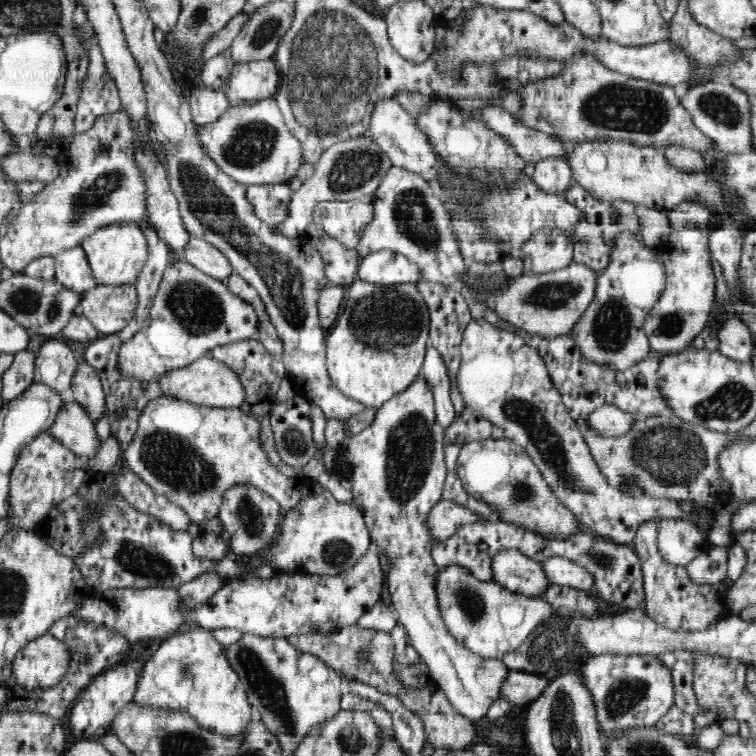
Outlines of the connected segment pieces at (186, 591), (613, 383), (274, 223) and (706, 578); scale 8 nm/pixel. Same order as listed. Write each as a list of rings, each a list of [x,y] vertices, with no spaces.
[[[206,572],[192,581],[181,584],[177,590],[180,592],[180,607],[184,609],[195,609],[196,606],[206,602],[217,590],[220,590],[226,582],[217,572]]]
[[[462,288],[462,295],[469,305],[472,319],[484,319],[502,331],[515,333],[528,346],[538,350],[538,355],[544,360],[553,385],[560,393],[563,405],[567,408],[567,413],[575,421],[587,419],[589,414],[592,414],[596,408],[600,408],[604,404],[614,404],[620,410],[635,414],[640,419],[662,414],[671,415],[671,408],[664,401],[663,396],[659,394],[659,388],[655,384],[655,376],[657,375],[658,366],[660,366],[660,362],[655,356],[642,360],[632,370],[628,369],[624,372],[603,368],[585,358],[581,354],[580,347],[574,343],[570,336],[546,340],[501,320],[498,314],[492,310],[486,310],[486,308],[480,310],[480,306],[476,306],[478,296],[476,296],[474,290]]]
[[[288,184],[250,185],[246,187],[246,198],[253,204],[254,214],[276,231],[288,212],[288,204],[294,192]]]
[[[730,544],[724,547],[708,548],[692,562],[686,565],[689,578],[696,583],[712,583],[717,585],[727,579],[728,550]]]

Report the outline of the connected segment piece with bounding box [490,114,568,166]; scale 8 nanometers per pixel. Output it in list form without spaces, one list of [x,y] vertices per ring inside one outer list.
[[[500,114],[490,125],[496,133],[508,138],[508,143],[531,166],[545,158],[560,156],[564,159],[564,154],[568,154],[568,145],[560,143],[558,137],[527,128],[519,118]]]

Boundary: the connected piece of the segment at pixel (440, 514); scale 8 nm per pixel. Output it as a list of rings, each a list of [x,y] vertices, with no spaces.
[[[441,499],[432,508],[431,514],[428,514],[428,525],[432,532],[432,542],[435,544],[452,536],[460,526],[478,522],[480,522],[480,516],[472,508],[446,499]]]

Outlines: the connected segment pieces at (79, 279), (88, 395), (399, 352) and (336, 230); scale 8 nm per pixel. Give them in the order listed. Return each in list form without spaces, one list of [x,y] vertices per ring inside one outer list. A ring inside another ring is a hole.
[[[81,246],[64,249],[64,252],[54,259],[55,279],[64,286],[64,289],[83,296],[97,286],[85,250]]]
[[[85,360],[79,363],[71,389],[74,400],[87,412],[93,422],[98,422],[107,409],[105,392],[101,380]]]
[[[358,278],[346,288],[345,300],[343,301],[343,307],[341,313],[336,320],[336,323],[328,329],[327,334],[327,372],[331,381],[335,384],[335,387],[346,396],[361,402],[366,407],[372,407],[374,409],[380,408],[384,402],[390,400],[390,398],[403,393],[408,389],[408,386],[415,382],[416,376],[420,375],[426,352],[426,344],[429,340],[429,309],[426,306],[426,302],[420,291],[418,291],[417,283],[407,283],[398,285],[376,285]]]
[[[372,196],[362,199],[348,200],[324,200],[314,206],[314,214],[311,221],[322,225],[322,230],[332,238],[336,239],[347,248],[357,248],[365,226],[373,219]]]

